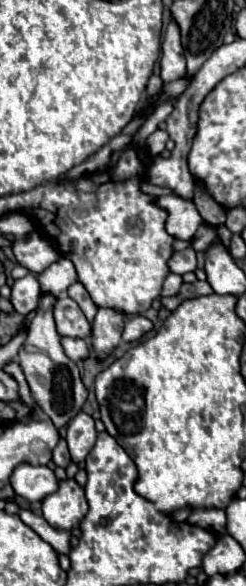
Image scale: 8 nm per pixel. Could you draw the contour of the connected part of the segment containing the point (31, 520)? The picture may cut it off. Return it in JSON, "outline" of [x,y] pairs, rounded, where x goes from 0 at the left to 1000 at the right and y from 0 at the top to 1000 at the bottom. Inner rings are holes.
{"outline":[[[73,870],[73,881],[81,887],[122,898],[179,925],[195,925],[236,945],[276,945],[285,942],[285,908],[260,908],[260,904],[228,904],[211,901],[171,881],[146,881],[130,877],[122,870]]]}

